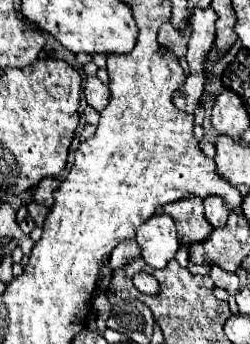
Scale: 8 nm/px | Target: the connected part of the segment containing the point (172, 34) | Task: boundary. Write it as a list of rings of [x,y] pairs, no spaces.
[[[165,23],[161,26],[158,35],[157,40],[161,44],[165,44],[168,46],[172,54],[177,58],[180,59],[181,57],[185,57],[187,53],[187,43],[189,40],[189,37],[191,36],[192,29],[191,25],[189,24],[189,27],[185,30],[185,33],[179,33],[172,25],[171,23]]]

